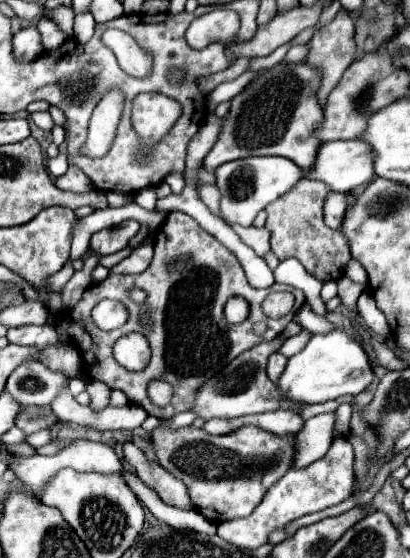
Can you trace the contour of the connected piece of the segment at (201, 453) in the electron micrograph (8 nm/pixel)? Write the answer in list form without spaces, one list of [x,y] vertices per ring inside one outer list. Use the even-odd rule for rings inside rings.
[[[190,426],[176,432],[156,428],[152,444],[160,466],[186,484],[196,510],[214,524],[248,516],[260,504],[266,490],[290,470],[294,456],[294,438],[278,440],[278,436],[250,426],[230,436],[210,436]]]

